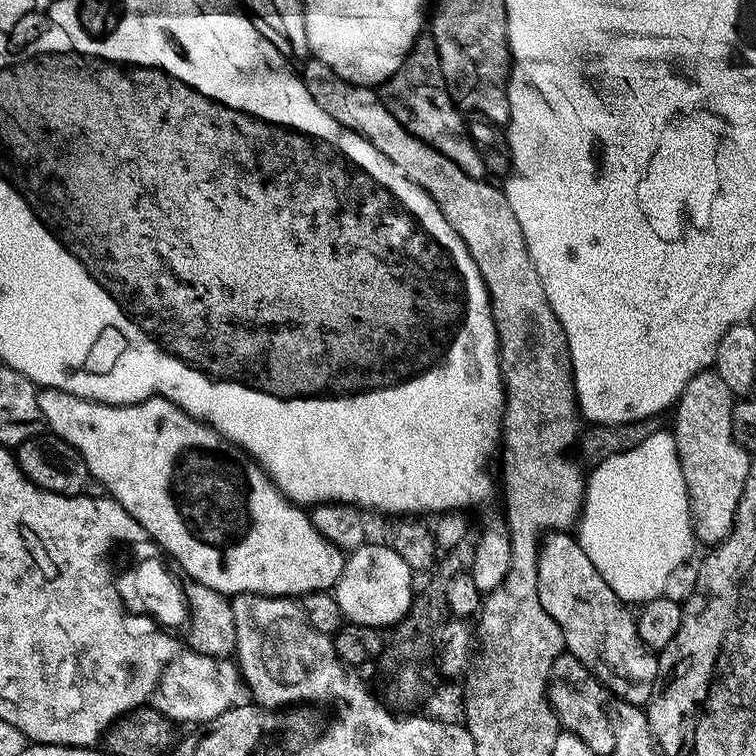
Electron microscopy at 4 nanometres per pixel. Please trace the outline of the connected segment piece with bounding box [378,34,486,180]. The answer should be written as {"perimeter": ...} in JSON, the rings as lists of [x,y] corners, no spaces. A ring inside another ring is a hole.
{"perimeter":[[[421,34],[416,37],[402,66],[398,66],[394,75],[379,85],[378,95],[386,110],[390,110],[390,114],[394,114],[394,118],[398,118],[398,122],[414,138],[426,142],[434,150],[438,150],[438,154],[450,158],[450,162],[454,162],[454,166],[458,166],[470,178],[478,180],[478,174],[486,174],[485,157],[482,154],[472,154],[478,144],[476,140],[472,140],[464,125],[465,113],[448,92],[433,36]]]}

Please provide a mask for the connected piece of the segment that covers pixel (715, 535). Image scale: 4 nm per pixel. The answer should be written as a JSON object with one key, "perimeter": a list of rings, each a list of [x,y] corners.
{"perimeter":[[[714,370],[699,372],[684,387],[684,392],[674,405],[676,412],[676,453],[682,466],[682,478],[688,491],[688,512],[692,516],[692,527],[697,541],[707,546],[715,546],[727,538],[736,523],[736,511],[740,509],[744,499],[744,487],[748,481],[749,453],[734,438],[732,433],[732,406],[734,393],[722,382],[722,378]]]}

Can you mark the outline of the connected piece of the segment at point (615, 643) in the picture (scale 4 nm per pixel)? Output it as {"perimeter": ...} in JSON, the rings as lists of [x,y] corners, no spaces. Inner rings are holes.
{"perimeter":[[[549,531],[543,537],[542,551],[536,562],[536,581],[541,602],[559,619],[567,651],[587,667],[589,664],[610,687],[617,688],[620,691],[619,699],[626,700],[629,704],[647,705],[658,687],[660,665],[657,653],[642,642],[633,609],[620,600],[618,594],[610,590],[610,586],[606,586],[596,567],[582,550],[579,539],[567,531]]]}

